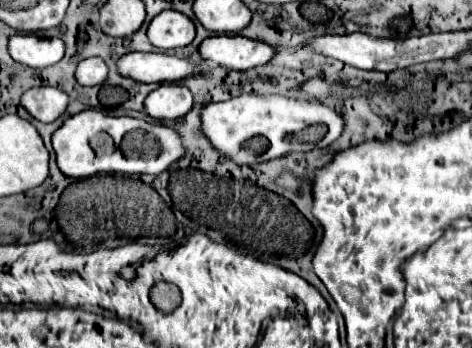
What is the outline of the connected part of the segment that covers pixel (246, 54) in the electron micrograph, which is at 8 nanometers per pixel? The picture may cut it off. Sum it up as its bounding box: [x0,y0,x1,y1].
[200,36,272,72]

